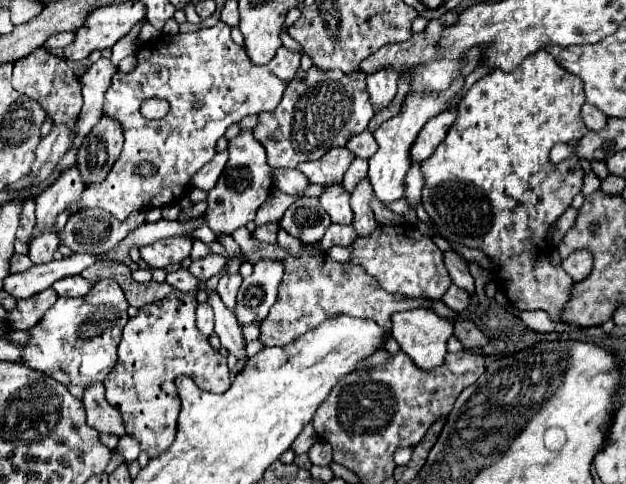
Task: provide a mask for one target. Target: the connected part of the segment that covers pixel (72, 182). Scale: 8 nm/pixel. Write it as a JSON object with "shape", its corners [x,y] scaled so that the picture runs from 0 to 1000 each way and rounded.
{"shape":[[[117,341],[117,345],[104,349],[104,353],[91,366],[91,374],[88,374],[85,382],[78,382],[62,407],[56,407],[56,424],[59,424],[59,465],[56,465],[56,477],[50,481],[50,494],[53,494],[53,486],[59,486],[62,477],[81,473],[85,461],[88,461],[88,452],[91,452],[91,444],[101,440],[107,424],[113,424],[113,419],[120,419],[120,415],[126,411],[126,403],[133,399],[133,386],[136,386],[136,378],[133,378],[133,370],[129,370],[129,362],[126,362],[126,345]]]}

